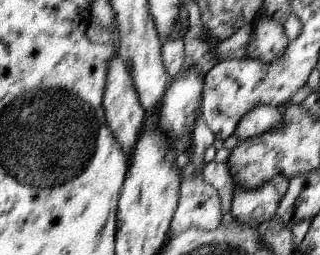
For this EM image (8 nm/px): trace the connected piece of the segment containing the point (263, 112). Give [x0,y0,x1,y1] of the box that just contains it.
[234,104,283,140]

